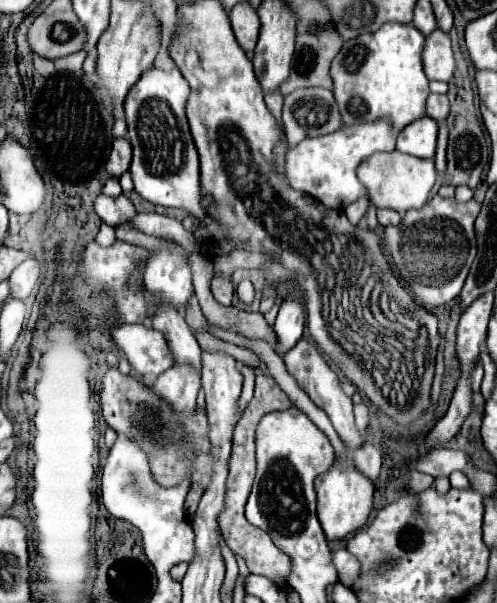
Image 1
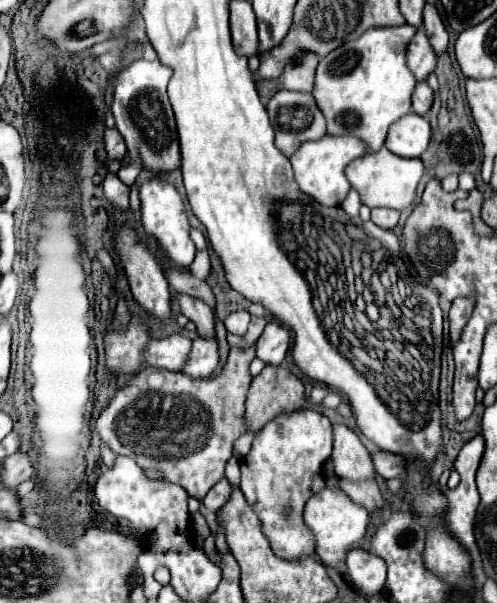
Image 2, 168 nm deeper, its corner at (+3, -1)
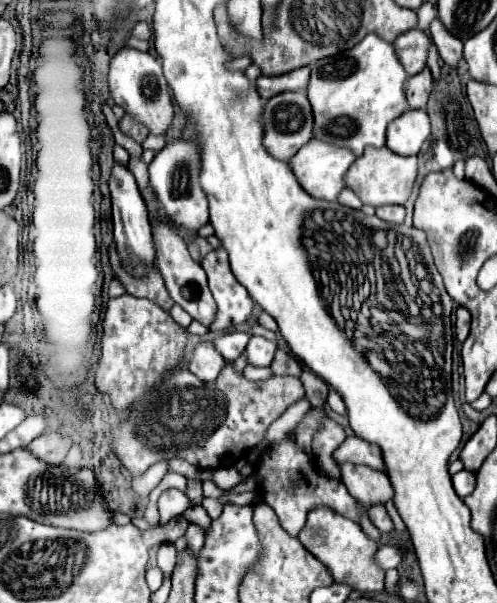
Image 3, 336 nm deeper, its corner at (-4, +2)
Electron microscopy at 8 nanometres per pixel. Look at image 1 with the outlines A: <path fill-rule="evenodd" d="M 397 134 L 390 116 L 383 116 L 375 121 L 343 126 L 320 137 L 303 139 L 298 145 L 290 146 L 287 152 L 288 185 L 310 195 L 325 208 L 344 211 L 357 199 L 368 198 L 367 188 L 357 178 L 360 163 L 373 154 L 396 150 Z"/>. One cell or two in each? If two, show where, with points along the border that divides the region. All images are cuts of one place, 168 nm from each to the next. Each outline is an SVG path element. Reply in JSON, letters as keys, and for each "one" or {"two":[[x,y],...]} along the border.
{"A":"one"}

